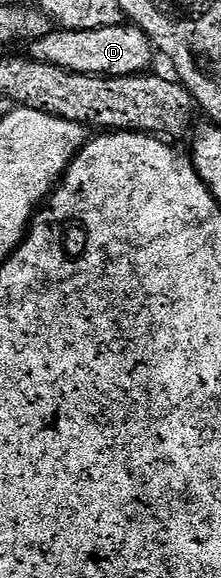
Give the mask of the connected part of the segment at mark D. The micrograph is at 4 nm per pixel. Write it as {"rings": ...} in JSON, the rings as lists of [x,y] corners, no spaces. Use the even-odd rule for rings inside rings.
{"rings":[[[123,23],[116,27],[96,27],[95,29],[64,29],[56,27],[51,33],[28,45],[28,55],[33,61],[48,63],[52,67],[64,67],[64,71],[72,71],[80,75],[96,75],[97,77],[137,77],[145,74],[146,69],[156,58],[154,44],[150,36],[133,23]]]}

